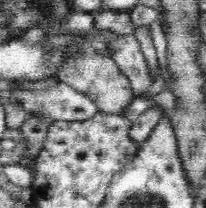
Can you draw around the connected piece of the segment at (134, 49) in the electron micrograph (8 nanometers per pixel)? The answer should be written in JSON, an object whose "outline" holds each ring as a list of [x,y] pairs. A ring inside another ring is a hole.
{"outline":[[[120,34],[110,43],[110,54],[122,73],[129,79],[134,95],[143,96],[144,90],[152,85],[154,77],[151,77],[138,38],[133,34]]]}

